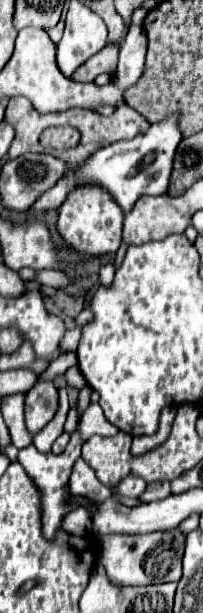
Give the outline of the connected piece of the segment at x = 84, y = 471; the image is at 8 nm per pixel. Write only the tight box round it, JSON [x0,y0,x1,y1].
[70,461,112,501]

